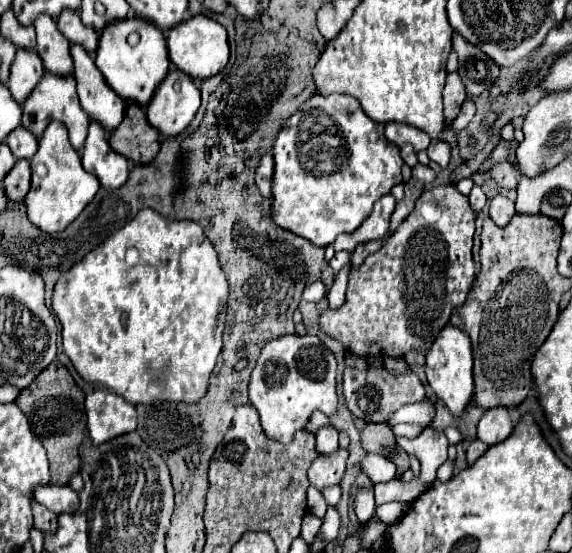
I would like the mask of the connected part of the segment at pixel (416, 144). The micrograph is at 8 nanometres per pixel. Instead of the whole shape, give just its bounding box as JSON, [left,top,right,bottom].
[386,123,430,151]

